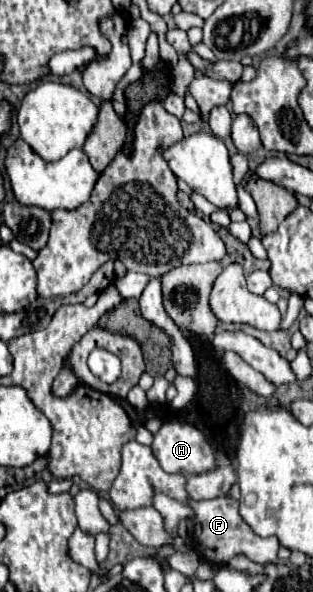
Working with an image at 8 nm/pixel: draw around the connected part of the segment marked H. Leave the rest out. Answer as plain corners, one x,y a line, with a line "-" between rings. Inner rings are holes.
167,421
155,433
153,455
167,473
205,473
213,469
215,455
205,433
189,423

